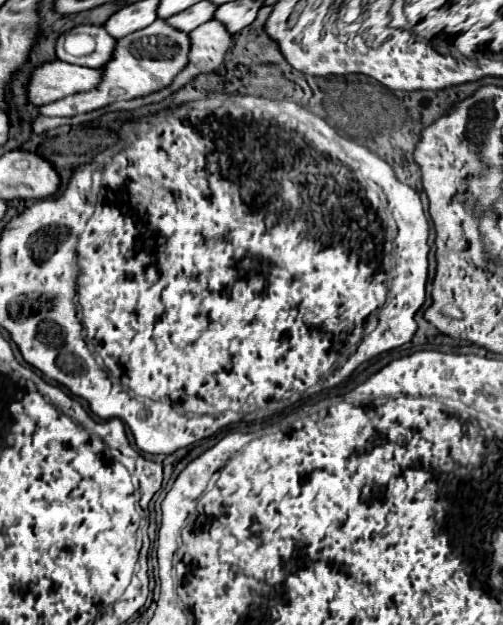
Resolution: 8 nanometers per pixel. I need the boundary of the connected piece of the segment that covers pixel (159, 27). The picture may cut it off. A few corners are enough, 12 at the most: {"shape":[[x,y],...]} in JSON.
{"shape":[[163,20],[117,40],[95,90],[41,116],[77,116],[171,84],[189,36]]}

